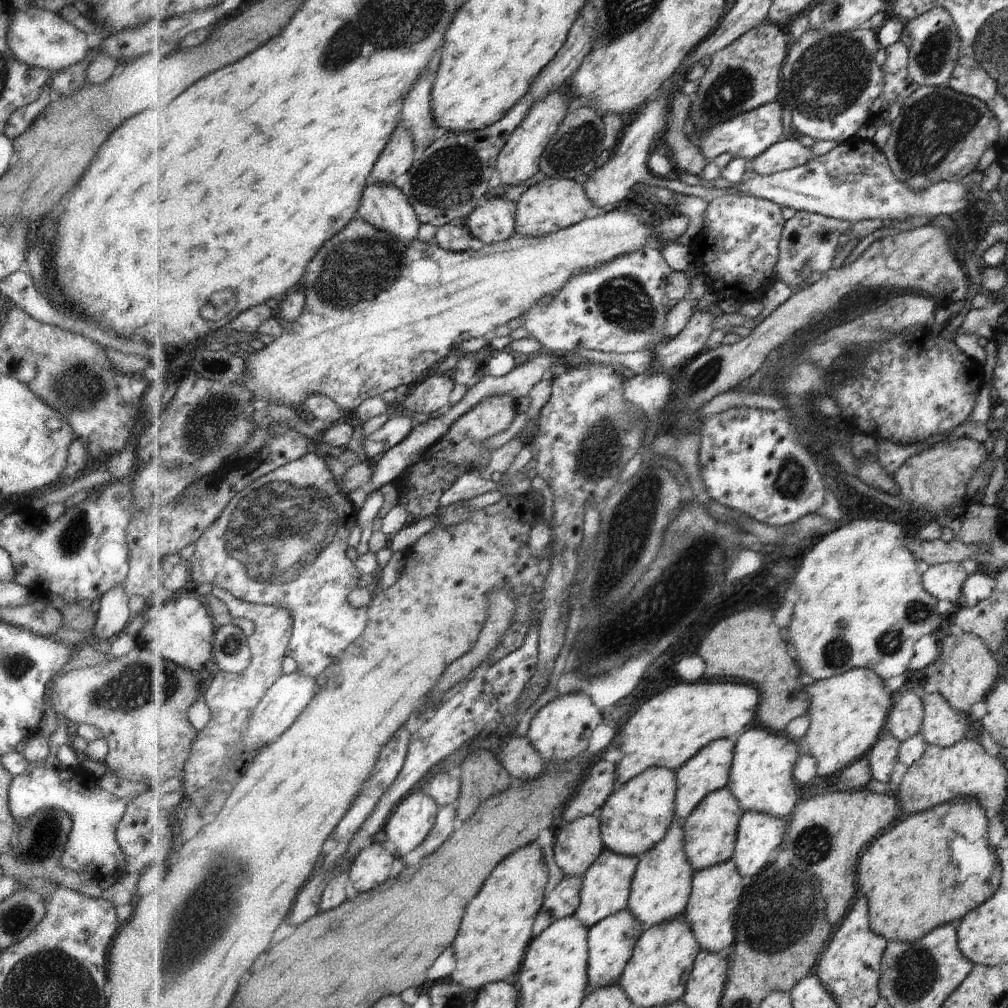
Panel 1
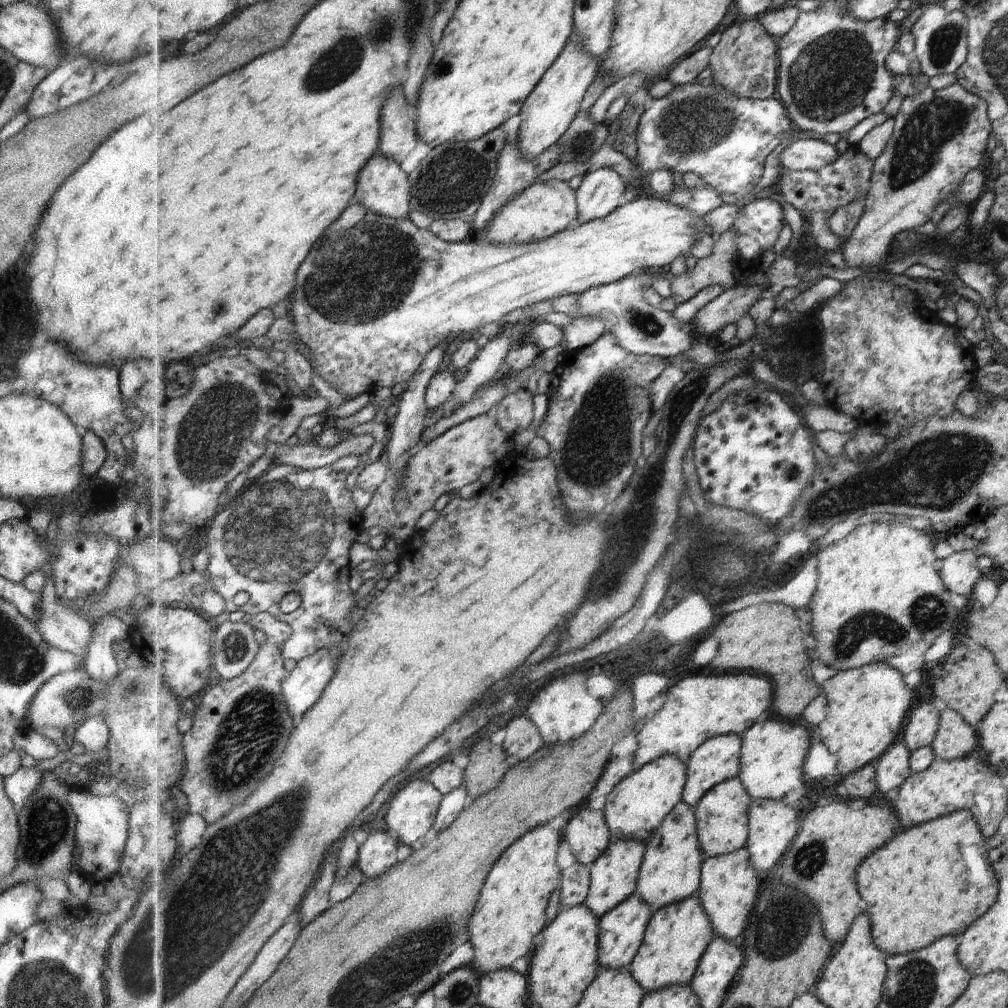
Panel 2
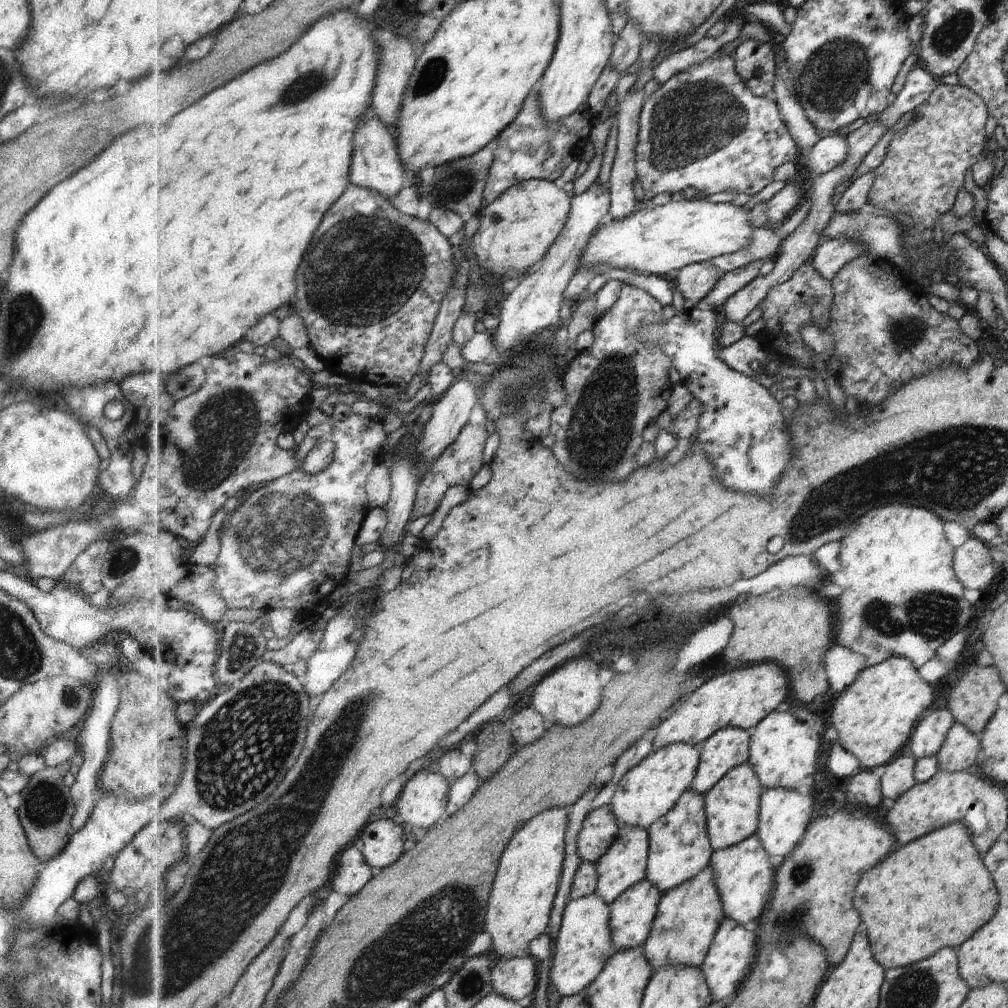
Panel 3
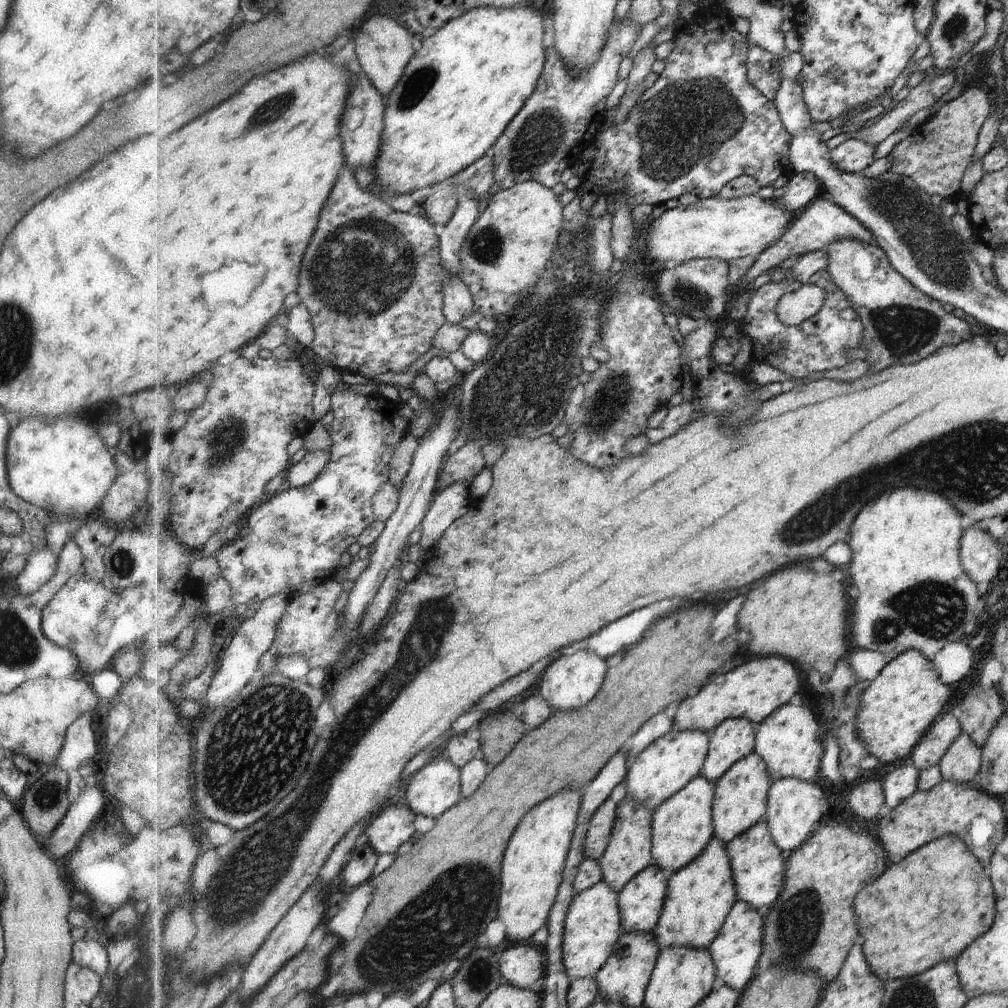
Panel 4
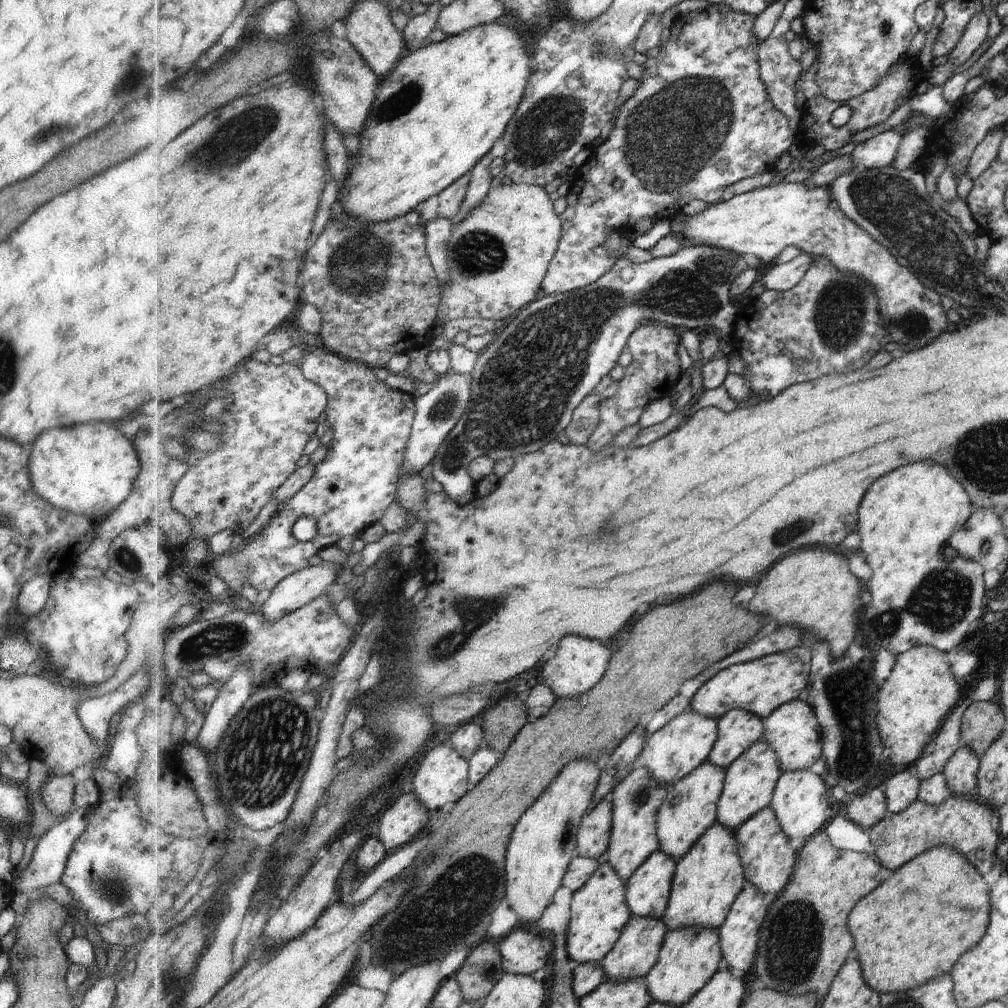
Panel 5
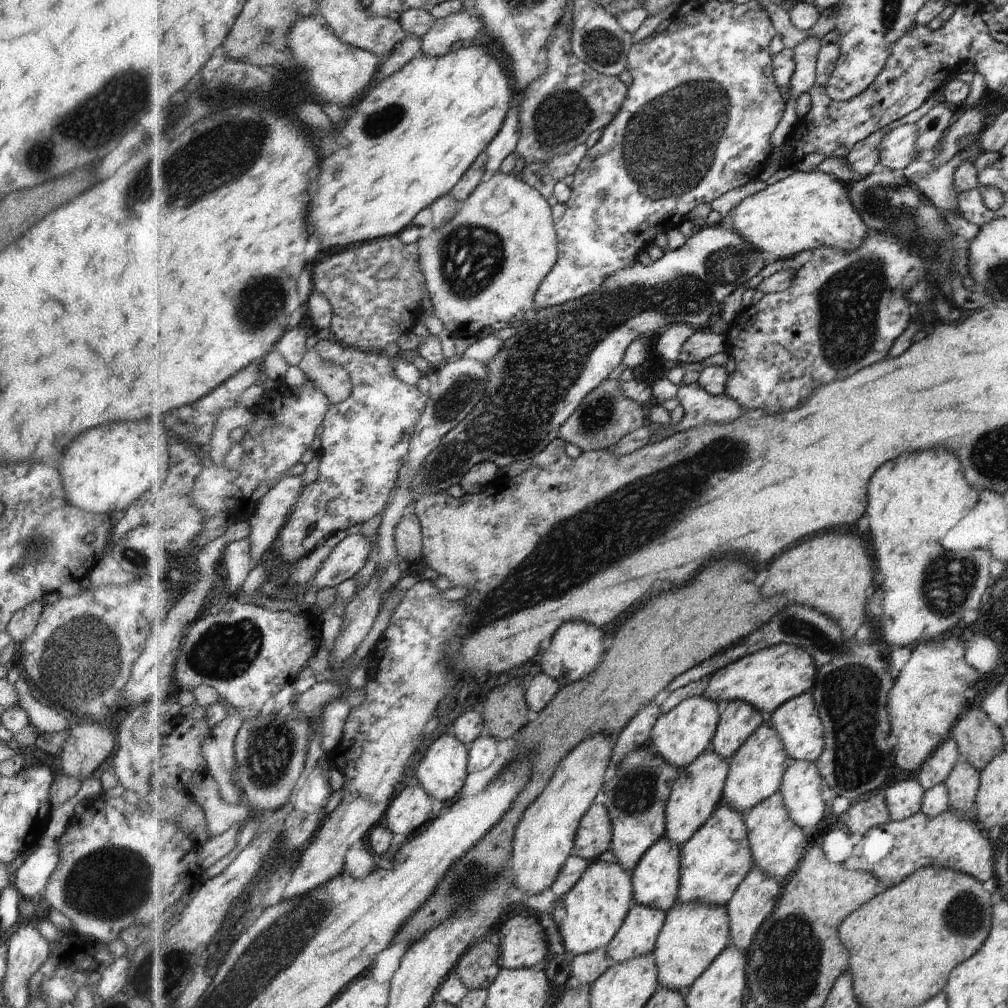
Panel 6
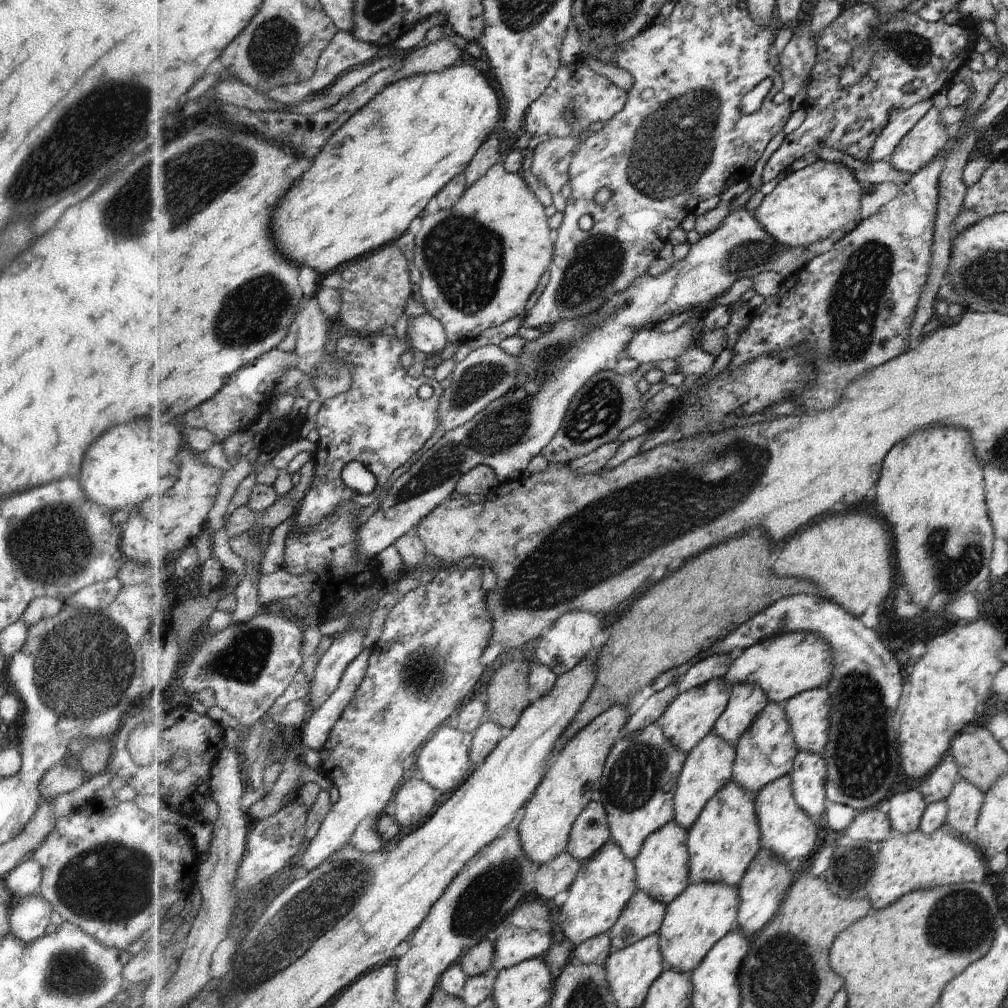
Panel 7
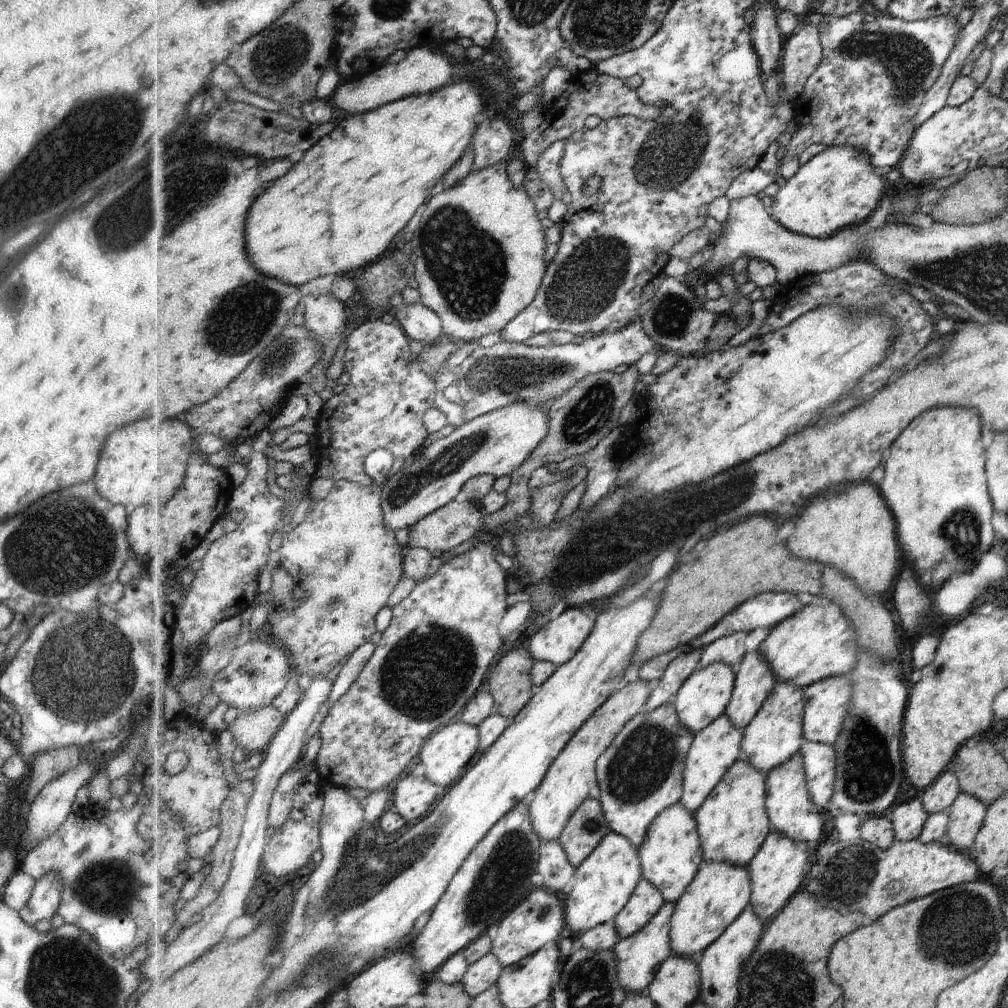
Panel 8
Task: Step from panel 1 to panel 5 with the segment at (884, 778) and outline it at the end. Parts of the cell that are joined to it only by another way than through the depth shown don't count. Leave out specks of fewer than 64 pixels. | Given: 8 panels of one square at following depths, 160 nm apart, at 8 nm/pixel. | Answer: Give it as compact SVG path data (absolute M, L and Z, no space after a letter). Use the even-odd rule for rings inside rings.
M907 771L893 775L885 784L890 814L903 812L919 799L922 781Z

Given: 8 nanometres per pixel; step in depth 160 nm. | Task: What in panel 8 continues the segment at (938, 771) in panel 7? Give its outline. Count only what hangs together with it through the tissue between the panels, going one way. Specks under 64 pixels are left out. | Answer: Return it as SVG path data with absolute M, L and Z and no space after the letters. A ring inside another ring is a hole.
M946 770L931 784L931 787L919 793L919 797L926 812L931 815L946 812L959 794L955 776L949 770Z

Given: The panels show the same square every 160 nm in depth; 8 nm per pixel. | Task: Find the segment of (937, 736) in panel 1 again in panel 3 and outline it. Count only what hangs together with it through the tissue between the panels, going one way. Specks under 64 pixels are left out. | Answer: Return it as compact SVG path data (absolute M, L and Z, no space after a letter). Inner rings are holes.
M954 722L946 732L943 748L938 752L938 765L943 772L966 771L977 758L979 742L962 724Z

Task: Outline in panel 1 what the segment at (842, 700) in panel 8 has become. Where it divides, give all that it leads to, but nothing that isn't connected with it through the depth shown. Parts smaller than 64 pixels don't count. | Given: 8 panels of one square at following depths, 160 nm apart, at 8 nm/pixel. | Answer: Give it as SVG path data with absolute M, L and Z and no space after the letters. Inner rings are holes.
M765 727L747 729L739 736L727 787L735 793L744 812L759 811L784 819L793 814L801 801L794 770L803 751L800 742Z

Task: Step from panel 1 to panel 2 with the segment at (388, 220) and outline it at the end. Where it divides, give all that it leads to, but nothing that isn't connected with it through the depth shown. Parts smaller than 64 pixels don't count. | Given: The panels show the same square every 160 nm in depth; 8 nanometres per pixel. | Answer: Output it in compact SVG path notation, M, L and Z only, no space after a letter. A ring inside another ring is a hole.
M379 150L374 154L374 158L366 162L365 168L358 176L355 201L363 203L370 211L377 214L396 219L408 219L409 210L413 209L410 192L411 181L409 174L401 168L399 162L394 158L385 156Z

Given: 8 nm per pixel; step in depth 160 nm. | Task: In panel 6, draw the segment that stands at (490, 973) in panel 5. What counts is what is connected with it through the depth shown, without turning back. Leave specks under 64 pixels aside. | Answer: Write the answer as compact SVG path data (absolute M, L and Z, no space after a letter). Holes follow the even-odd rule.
M486 938L476 941L462 956L456 964L455 972L459 978L465 983L469 990L485 989L487 990L492 982L495 982L498 972L502 969L499 964L500 947L493 945Z

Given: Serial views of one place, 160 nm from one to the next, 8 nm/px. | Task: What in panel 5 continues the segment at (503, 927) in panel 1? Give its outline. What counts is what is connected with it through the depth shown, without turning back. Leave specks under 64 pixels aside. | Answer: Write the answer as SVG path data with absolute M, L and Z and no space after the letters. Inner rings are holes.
M589 758L573 760L557 776L559 780L555 780L555 784L543 792L543 796L529 807L517 823L506 858L506 894L521 924L537 923L546 908L554 902L554 896L568 871L567 866L578 848L578 832L583 818L590 812L602 770L597 762Z

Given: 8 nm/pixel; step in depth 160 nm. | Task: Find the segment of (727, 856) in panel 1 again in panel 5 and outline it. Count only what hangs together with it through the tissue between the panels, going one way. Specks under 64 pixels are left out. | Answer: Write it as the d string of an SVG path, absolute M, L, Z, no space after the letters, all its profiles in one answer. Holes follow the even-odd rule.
M764 738L749 747L726 771L722 798L718 802L718 820L727 828L737 830L752 816L770 807L774 792L784 770L775 749Z

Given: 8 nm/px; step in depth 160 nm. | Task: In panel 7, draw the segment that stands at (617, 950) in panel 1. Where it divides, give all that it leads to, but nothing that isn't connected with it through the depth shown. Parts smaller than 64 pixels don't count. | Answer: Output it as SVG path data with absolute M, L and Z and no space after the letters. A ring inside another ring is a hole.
M672 821L659 832L653 832L634 860L638 877L638 890L649 894L655 900L669 905L690 887L690 850L687 848L688 830Z

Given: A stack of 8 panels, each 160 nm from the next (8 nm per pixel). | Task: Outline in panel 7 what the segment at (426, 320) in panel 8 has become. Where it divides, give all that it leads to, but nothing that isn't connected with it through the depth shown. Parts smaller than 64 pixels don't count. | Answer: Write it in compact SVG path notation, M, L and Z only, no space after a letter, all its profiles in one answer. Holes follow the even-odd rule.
M428 313L412 319L406 334L409 345L427 357L441 354L450 342L441 322Z

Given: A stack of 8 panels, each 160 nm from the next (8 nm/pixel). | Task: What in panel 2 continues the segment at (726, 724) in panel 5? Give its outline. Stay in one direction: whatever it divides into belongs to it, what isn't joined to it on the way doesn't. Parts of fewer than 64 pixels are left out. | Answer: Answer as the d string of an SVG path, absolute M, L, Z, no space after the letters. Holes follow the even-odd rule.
M730 734L714 736L703 743L687 760L687 784L683 801L696 808L699 801L714 787L729 779L734 779L742 771L742 735Z

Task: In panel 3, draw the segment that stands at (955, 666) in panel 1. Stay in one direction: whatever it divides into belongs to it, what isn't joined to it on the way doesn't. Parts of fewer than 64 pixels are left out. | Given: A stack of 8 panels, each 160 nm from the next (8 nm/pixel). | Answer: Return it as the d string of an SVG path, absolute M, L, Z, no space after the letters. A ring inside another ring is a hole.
M975 662L963 664L958 672L961 678L950 686L950 690L947 692L947 710L951 713L954 722L962 724L976 735L981 735L986 724L993 718L997 698L1003 694L1001 680L999 680L997 672L993 670L993 666L981 667L977 666Z

